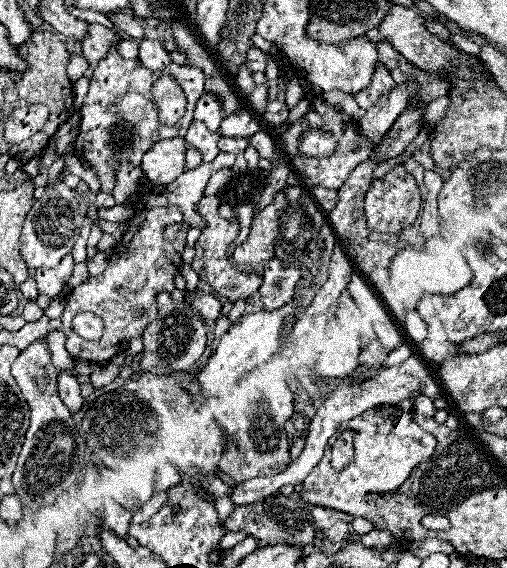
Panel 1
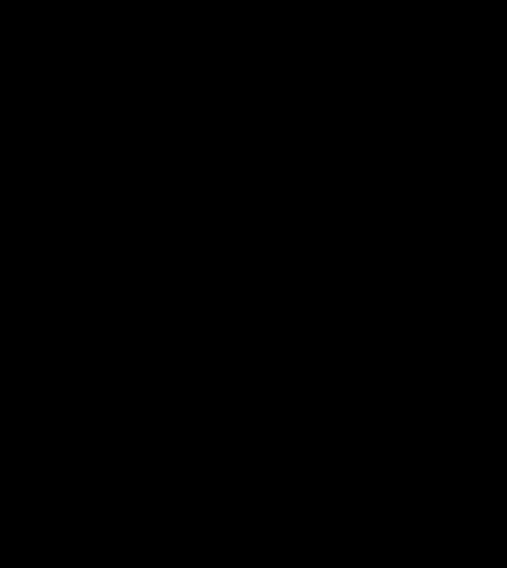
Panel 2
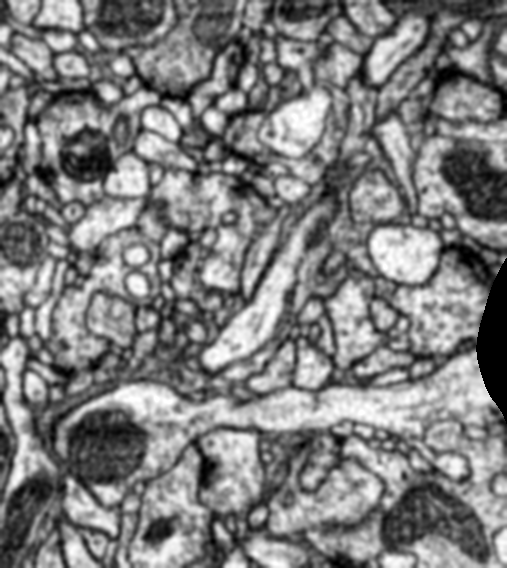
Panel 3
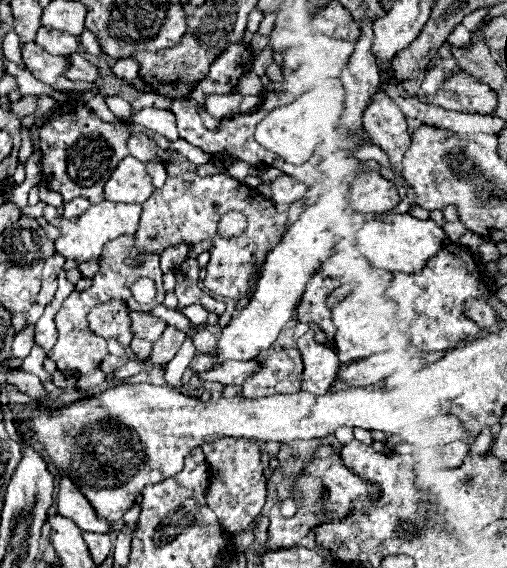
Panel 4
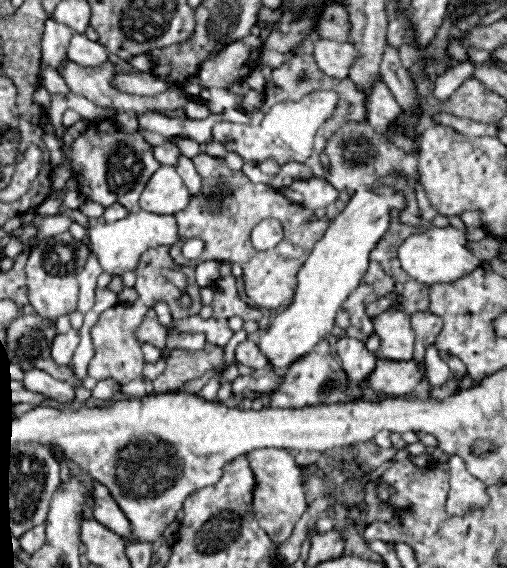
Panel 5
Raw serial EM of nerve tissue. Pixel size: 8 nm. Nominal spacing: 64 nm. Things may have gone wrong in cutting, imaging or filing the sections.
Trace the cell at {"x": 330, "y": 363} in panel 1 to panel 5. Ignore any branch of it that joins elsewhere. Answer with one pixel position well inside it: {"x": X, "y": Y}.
{"x": 360, "y": 364}

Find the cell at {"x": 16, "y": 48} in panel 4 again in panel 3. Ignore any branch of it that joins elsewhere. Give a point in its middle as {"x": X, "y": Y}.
{"x": 3, "y": 35}

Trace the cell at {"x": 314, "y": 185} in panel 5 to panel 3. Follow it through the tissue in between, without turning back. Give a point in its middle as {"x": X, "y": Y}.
{"x": 290, "y": 189}

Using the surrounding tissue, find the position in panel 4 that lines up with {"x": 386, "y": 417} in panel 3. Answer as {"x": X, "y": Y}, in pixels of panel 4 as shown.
{"x": 390, "y": 423}

